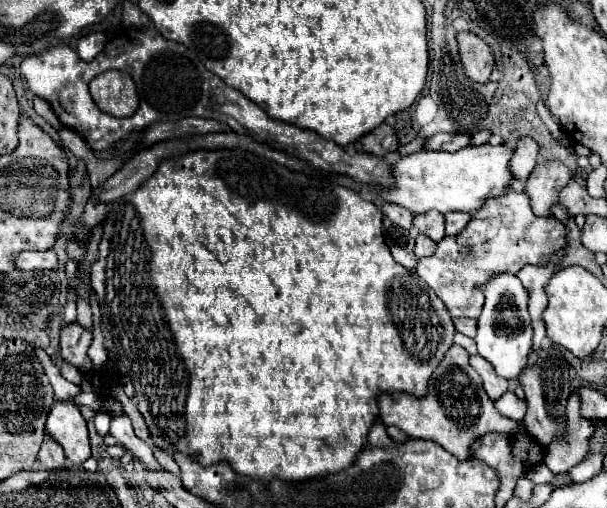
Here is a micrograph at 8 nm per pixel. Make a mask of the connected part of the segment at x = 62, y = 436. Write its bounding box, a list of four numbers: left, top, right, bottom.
[45,403,91,467]

